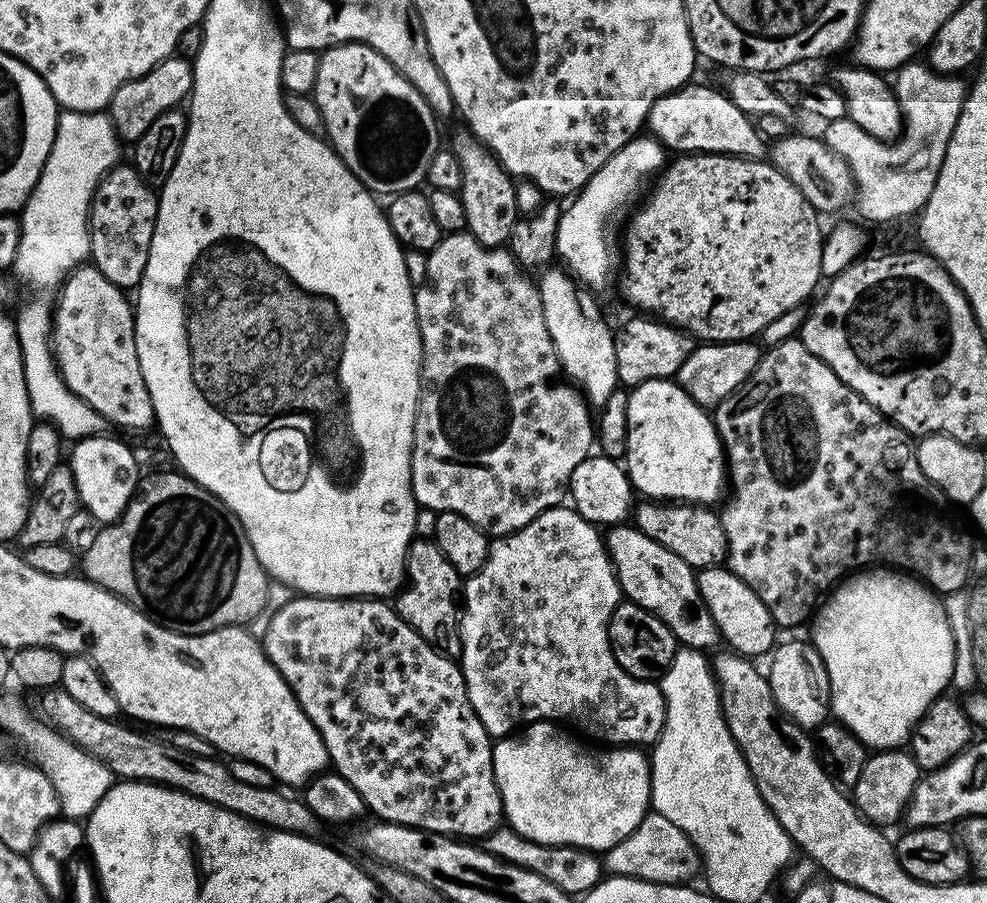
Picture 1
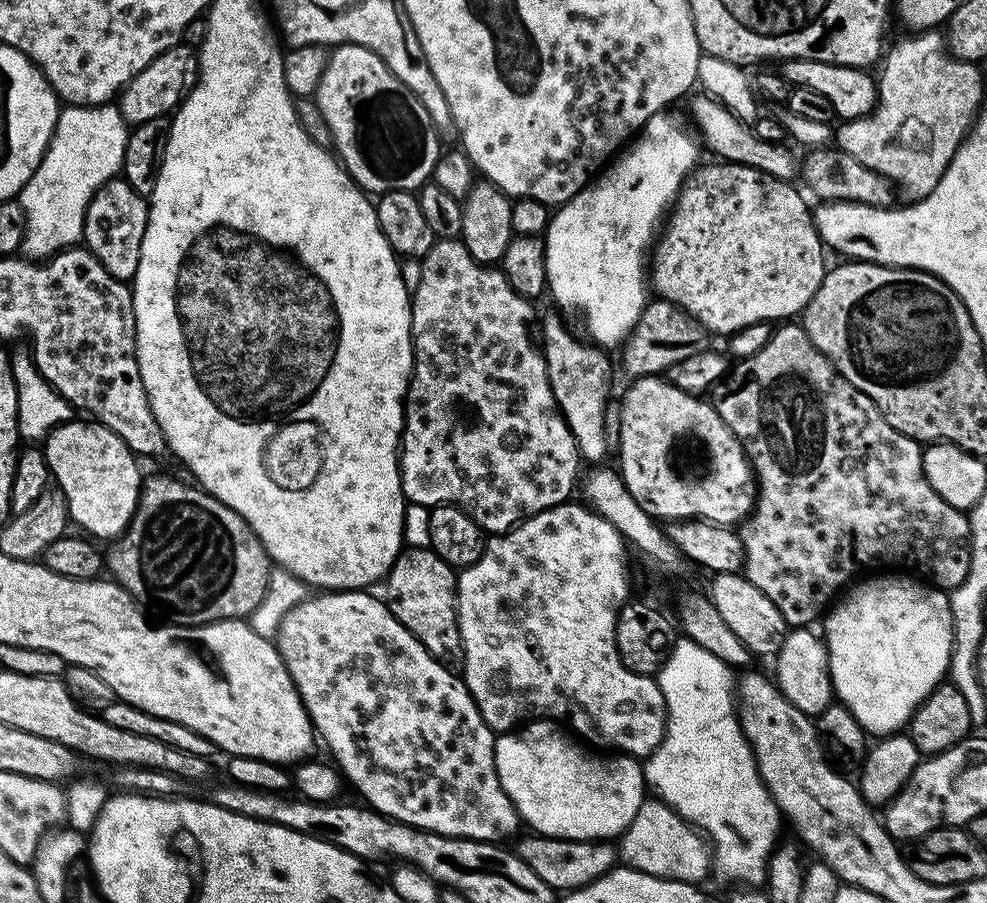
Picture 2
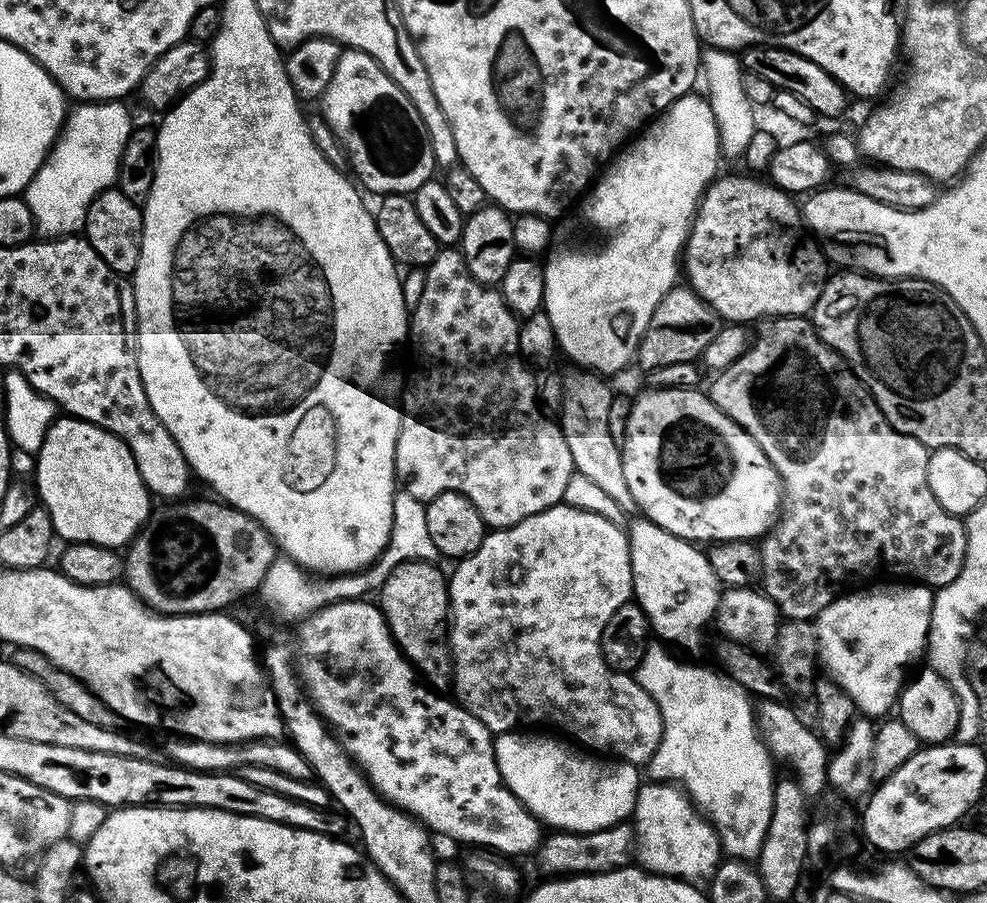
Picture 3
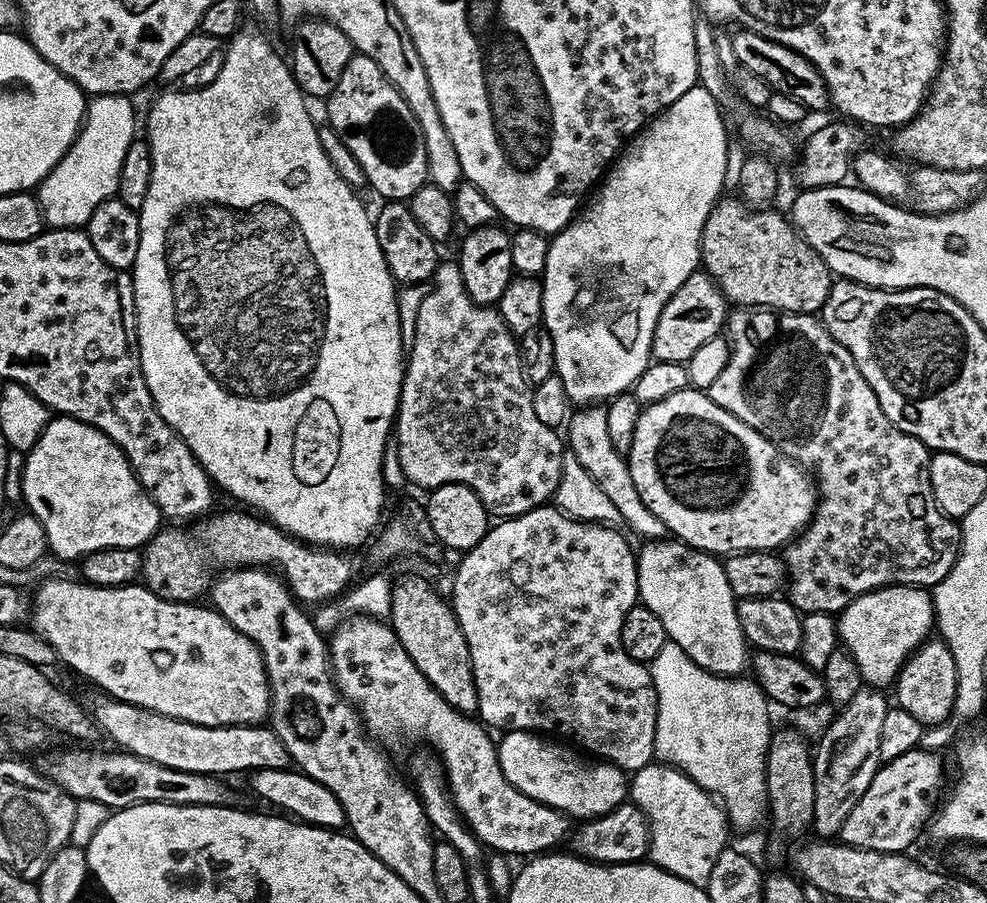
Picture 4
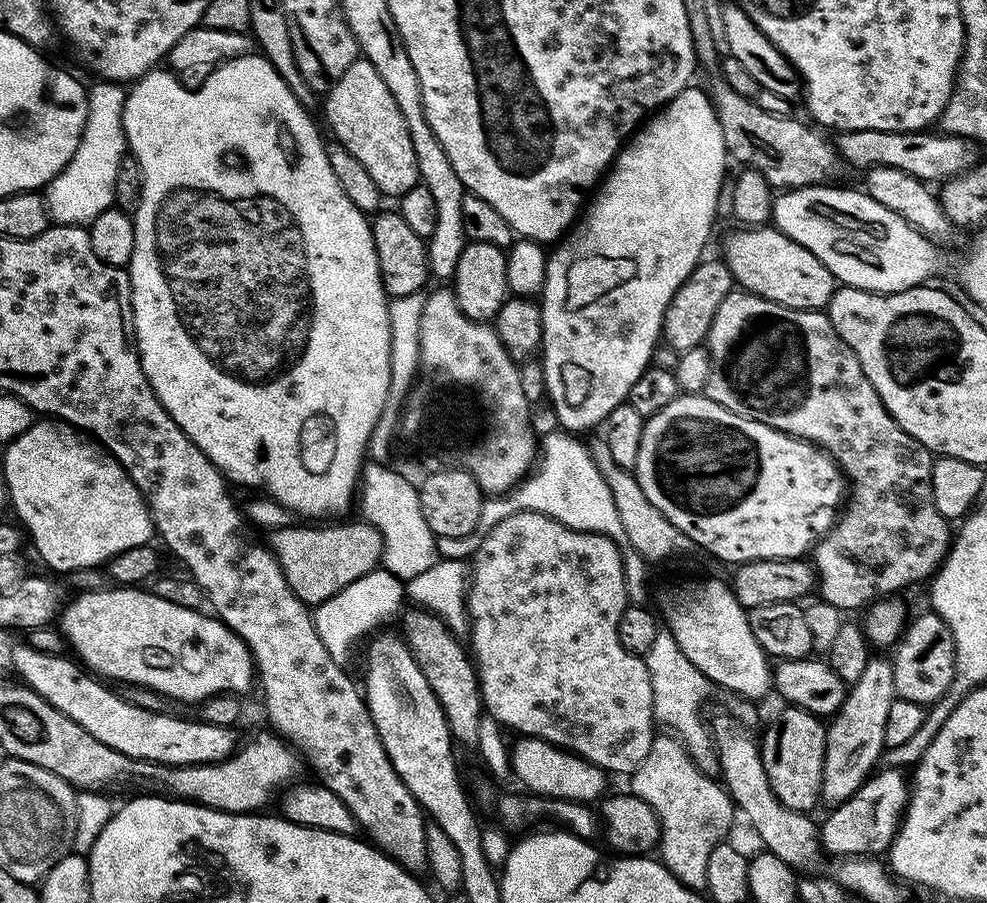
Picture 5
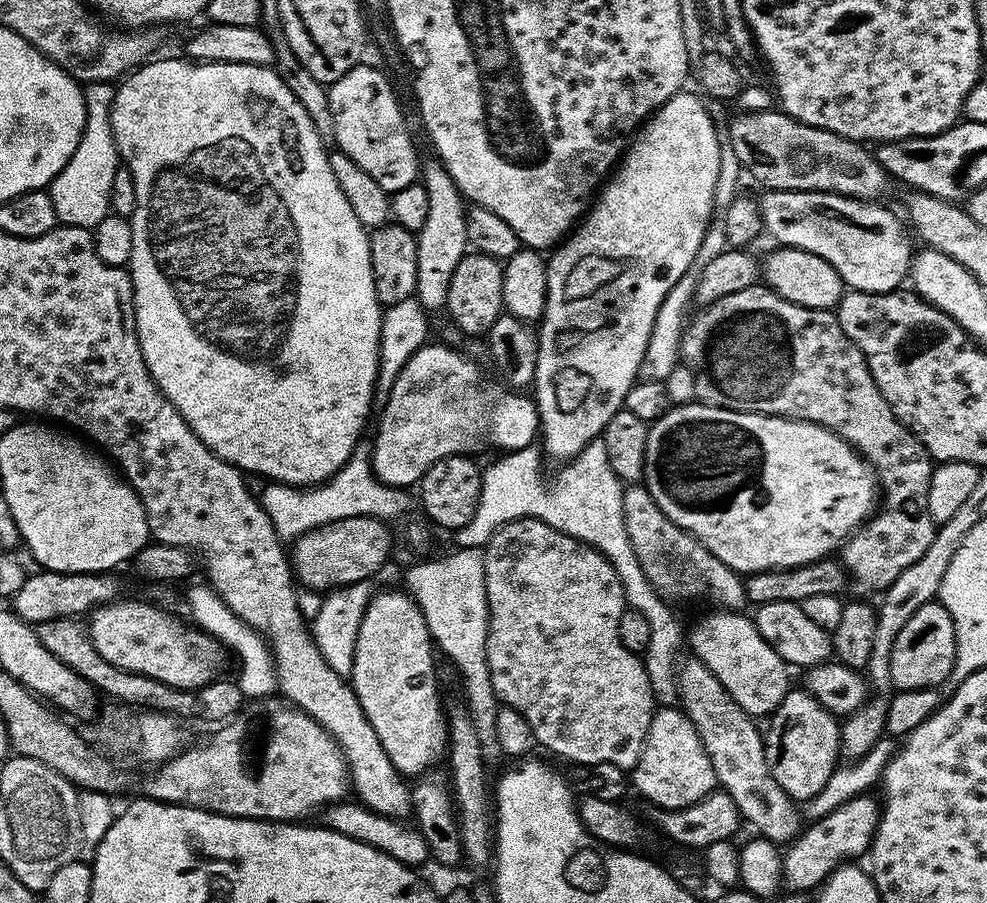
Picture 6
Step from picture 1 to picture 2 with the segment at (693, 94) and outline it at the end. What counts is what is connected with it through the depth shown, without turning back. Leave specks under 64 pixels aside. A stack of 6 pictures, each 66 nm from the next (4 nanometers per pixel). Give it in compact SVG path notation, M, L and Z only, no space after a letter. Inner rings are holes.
M707 94L699 95L691 97L691 100L693 99L692 116L696 119L697 129L695 128L695 131L698 133L703 147L707 151L709 148L716 155L713 157L723 158L729 164L745 164L751 168L757 168L779 180L791 181L795 172L797 175L798 156L796 160L795 154L790 149L784 148L783 143L772 144L769 141L764 141L756 136L756 133L747 123L741 121L719 100Z

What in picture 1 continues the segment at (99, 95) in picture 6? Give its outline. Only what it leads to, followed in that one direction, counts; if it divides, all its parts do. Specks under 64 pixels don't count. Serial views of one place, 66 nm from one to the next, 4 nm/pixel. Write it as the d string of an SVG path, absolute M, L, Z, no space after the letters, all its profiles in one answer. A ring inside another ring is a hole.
M104 112L59 113L56 122L56 137L50 154L44 163L44 172L38 178L28 203L22 209L20 221L20 241L14 265L14 273L24 284L29 284L36 292L59 289L73 268L80 267L89 259L88 250L88 209L92 207L92 193L100 185L100 180L121 159L122 141L116 135L116 128Z

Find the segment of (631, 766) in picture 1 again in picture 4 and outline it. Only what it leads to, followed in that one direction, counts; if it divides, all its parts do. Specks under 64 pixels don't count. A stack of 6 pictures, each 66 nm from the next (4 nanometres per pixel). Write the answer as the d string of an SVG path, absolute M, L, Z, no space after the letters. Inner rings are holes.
M505 731L501 736L504 737L499 737L498 751L502 774L506 774L508 781L531 800L562 810L580 822L604 816L625 803L630 792L630 780L618 765L589 758L575 747L565 746L535 732Z

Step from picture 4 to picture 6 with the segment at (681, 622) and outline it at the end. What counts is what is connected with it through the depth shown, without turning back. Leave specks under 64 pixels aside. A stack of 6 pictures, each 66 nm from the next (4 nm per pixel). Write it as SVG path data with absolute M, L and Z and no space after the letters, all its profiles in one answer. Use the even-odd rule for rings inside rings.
M712 610L697 622L686 636L686 644L691 655L698 657L722 682L724 689L742 706L747 716L753 718L771 717L775 709L783 702L790 689L788 683L789 665L773 650L766 638L758 634L755 619L748 620L736 610Z

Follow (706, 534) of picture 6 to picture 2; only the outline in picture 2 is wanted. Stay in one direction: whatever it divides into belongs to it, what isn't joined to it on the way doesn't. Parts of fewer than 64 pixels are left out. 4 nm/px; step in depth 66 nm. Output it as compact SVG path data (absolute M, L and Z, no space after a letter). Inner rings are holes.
M642 376L631 381L624 400L620 407L620 464L618 471L624 480L626 490L635 500L640 503L642 510L653 518L659 518L664 522L675 522L677 520L709 520L711 524L721 526L736 526L747 517L754 507L753 489L748 489L748 480L753 479L754 473L750 467L750 461L744 455L744 447L740 444L740 439L722 422L722 418L717 414L715 407L711 403L707 404L704 398L699 395L683 392L681 388L660 376Z

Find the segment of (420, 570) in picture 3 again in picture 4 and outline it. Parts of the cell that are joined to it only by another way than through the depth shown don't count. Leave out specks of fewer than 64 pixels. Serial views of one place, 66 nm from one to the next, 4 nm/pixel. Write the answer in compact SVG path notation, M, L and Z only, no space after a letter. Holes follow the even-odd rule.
M408 576L395 581L392 590L392 611L390 626L396 631L398 642L410 654L414 666L446 698L448 705L456 712L472 714L478 706L478 694L472 681L470 650L464 641L460 623L447 599L444 600L432 589L428 580L420 576Z

